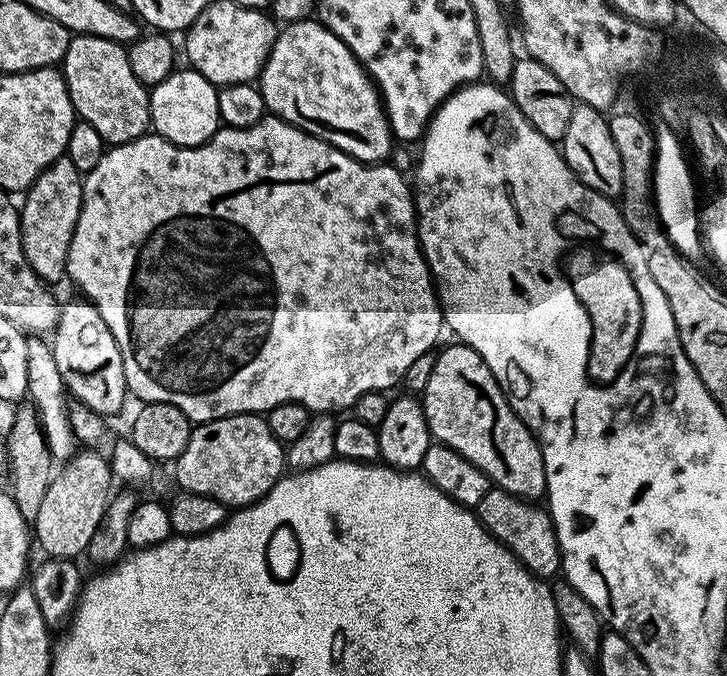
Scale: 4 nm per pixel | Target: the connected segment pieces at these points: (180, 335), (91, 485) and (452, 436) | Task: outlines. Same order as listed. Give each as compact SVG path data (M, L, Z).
M271 114L265 115L254 126L249 128L229 128L221 126L215 134L200 144L197 148L180 148L168 140L155 134L145 134L134 142L111 145L105 151L104 157L83 177L84 197L82 198L82 210L78 218L78 226L74 230L74 238L70 242L70 254L68 255L67 279L73 280L81 288L83 299L89 300L102 314L102 322L114 334L114 342L118 342L118 350L122 354L122 366L124 367L124 377L128 383L129 393L133 397L137 396L138 401L148 403L173 403L186 414L193 425L205 424L211 420L217 420L223 416L243 416L245 414L266 414L274 406L282 406L286 402L294 402L306 406L313 414L340 414L340 411L351 409L362 394L371 392L387 393L388 388L395 384L399 385L403 381L406 370L422 354L433 351L437 347L436 339L440 336L440 328L445 327L444 313L440 306L438 289L432 279L432 271L428 268L426 258L420 249L420 239L416 237L416 202L414 199L414 188L408 180L392 165L392 162L381 162L378 164L363 164L361 160L355 160L353 156L348 156L342 150L330 146L324 140L311 136L310 133L295 128L293 124L288 124L281 120L279 116Z
M96 450L77 451L61 468L64 469L53 475L42 498L34 525L34 540L40 543L45 557L76 560L87 553L90 538L94 538L94 530L98 530L98 522L102 522L106 514L114 477L107 455Z
M452 342L449 348L442 348L436 352L433 370L422 393L424 417L428 429L432 431L433 441L450 446L450 450L466 458L466 462L478 466L478 470L482 470L482 474L486 474L488 481L495 487L523 500L539 501L547 493L548 487L542 450L532 431L520 421L507 396L498 386L494 374L490 374L486 362L482 362L482 358L473 348L459 342Z

